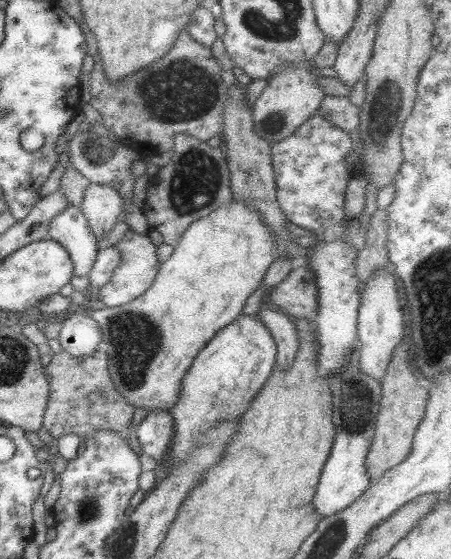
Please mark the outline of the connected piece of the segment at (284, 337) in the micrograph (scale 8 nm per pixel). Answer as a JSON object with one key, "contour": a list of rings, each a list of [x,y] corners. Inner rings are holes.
{"contour":[[[258,310],[257,318],[268,328],[277,346],[275,367],[289,366],[300,347],[295,322],[282,313],[271,310]]]}

